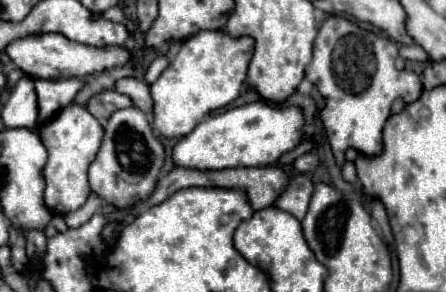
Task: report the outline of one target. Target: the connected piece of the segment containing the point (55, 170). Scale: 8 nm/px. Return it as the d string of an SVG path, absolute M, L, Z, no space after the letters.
M70 105L62 109L56 117L52 117L48 123L44 123L40 135L42 143L48 149L48 161L42 169L42 177L46 181L44 203L50 211L56 209L58 215L72 213L86 203L86 197L90 193L88 167L94 161L96 151L100 149L104 129L82 105Z

